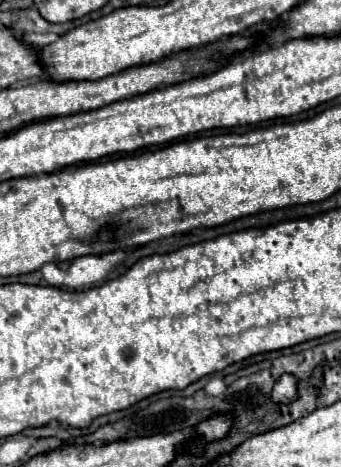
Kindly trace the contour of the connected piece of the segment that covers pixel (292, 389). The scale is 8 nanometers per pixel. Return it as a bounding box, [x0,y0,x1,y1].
[272,375,296,403]

